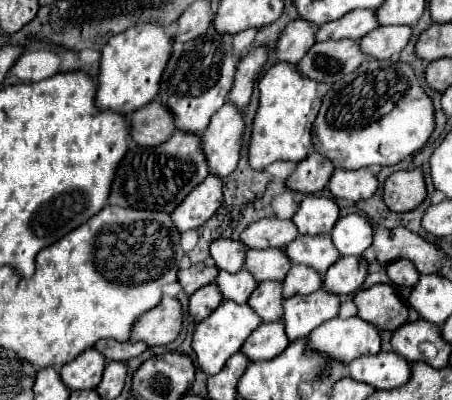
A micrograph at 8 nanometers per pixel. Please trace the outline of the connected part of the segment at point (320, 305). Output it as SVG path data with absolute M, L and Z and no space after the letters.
M319 289L309 295L295 295L285 299L283 321L289 341L307 337L323 321L337 317L339 305L341 305L341 297L335 293L327 293L325 289Z

